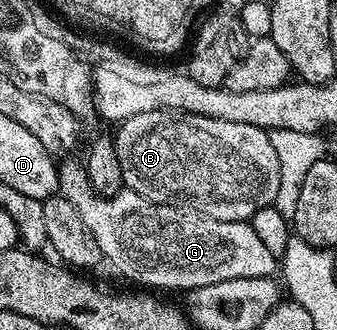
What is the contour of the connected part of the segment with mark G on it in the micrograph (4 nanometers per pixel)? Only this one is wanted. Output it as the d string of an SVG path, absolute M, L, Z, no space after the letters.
M82 162L79 163L63 163L58 164L59 168L59 189L58 194L64 195L65 198L73 205L73 209L77 209L77 213L81 217L81 221L85 221L85 225L89 229L89 233L93 233L93 241L97 241L99 246L100 256L104 260L108 259L121 274L127 279L132 279L135 283L140 283L140 288L155 289L151 287L164 287L167 291L179 291L178 293L186 293L192 291L194 287L201 285L213 285L217 281L233 281L233 277L271 277L277 271L277 256L273 254L271 249L257 238L254 226L250 222L244 221L238 223L237 221L217 221L213 217L205 217L199 215L195 211L189 211L186 207L176 207L169 203L154 203L145 197L141 197L135 191L122 190L118 191L113 196L99 195L89 185L89 177L87 176L87 168Z

